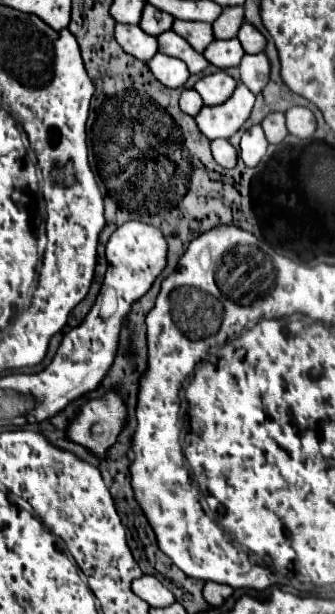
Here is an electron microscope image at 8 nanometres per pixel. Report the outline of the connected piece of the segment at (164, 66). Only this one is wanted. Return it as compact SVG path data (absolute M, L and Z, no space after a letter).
M157 53L149 63L149 69L153 71L153 75L167 87L171 89L179 89L185 85L185 81L189 79L189 69L185 67L185 63L181 59L173 59L169 55L161 55Z

